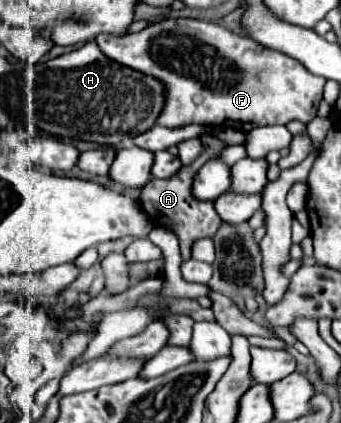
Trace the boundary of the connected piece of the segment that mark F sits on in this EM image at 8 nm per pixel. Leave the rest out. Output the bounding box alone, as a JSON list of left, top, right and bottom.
[98,19,324,133]

